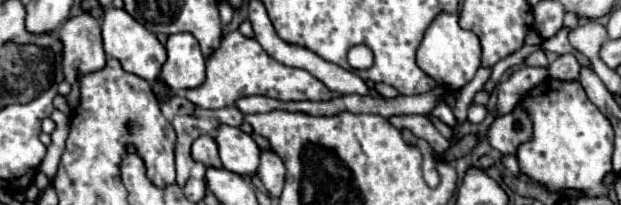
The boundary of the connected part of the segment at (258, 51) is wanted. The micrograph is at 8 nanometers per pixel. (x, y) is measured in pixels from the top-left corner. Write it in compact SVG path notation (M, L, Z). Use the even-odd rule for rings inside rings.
M231 31L223 35L221 45L207 59L207 75L203 85L189 89L187 99L191 99L195 105L205 109L223 109L233 105L237 99L251 95L263 95L283 101L299 99L299 97L283 97L283 93L271 93L271 87L325 87L325 85L305 69L287 67L275 61L255 39L245 37L241 31Z

